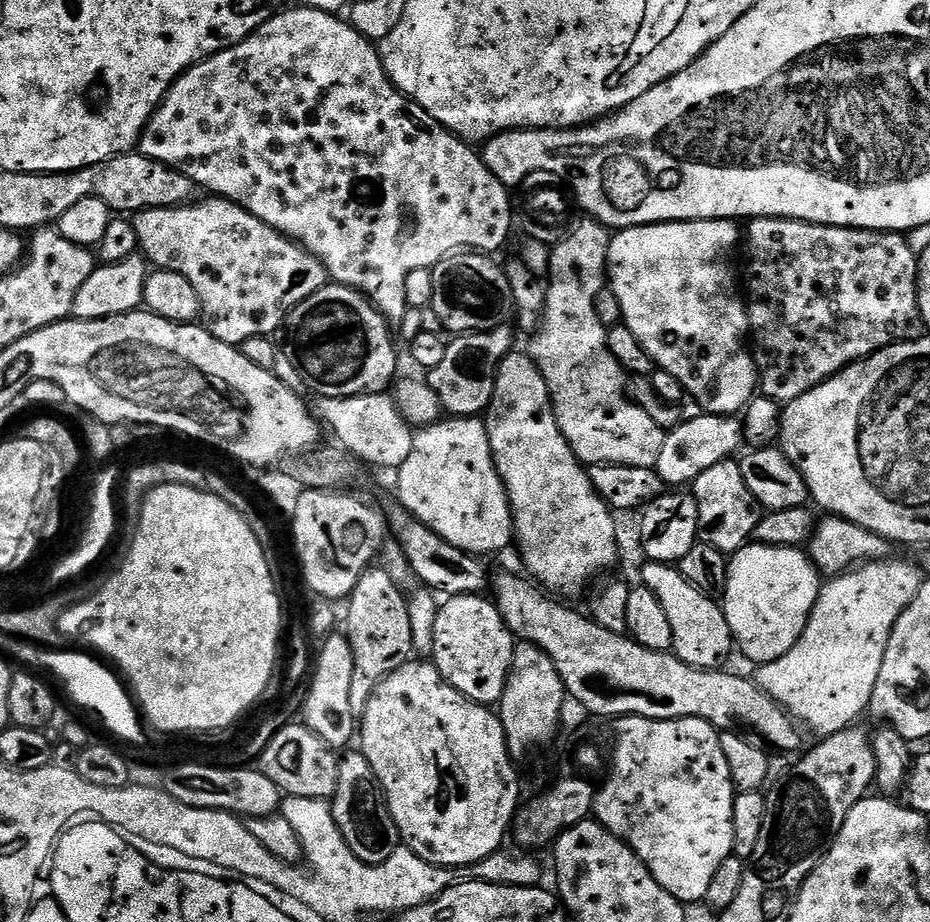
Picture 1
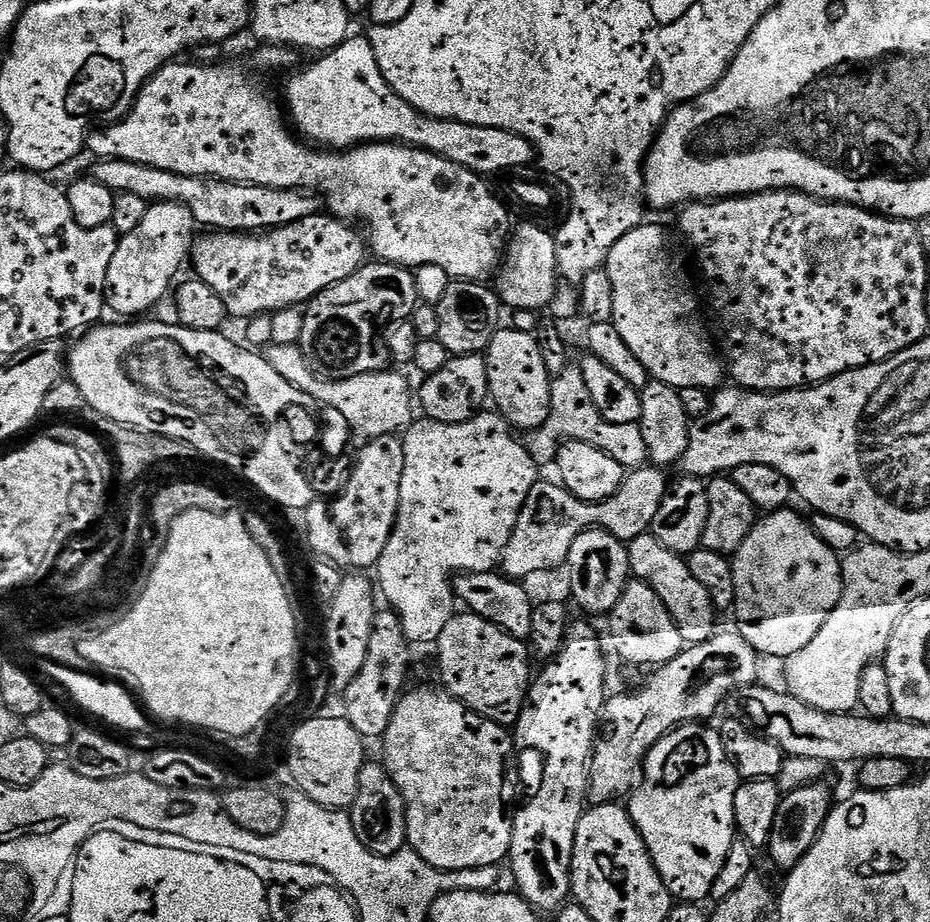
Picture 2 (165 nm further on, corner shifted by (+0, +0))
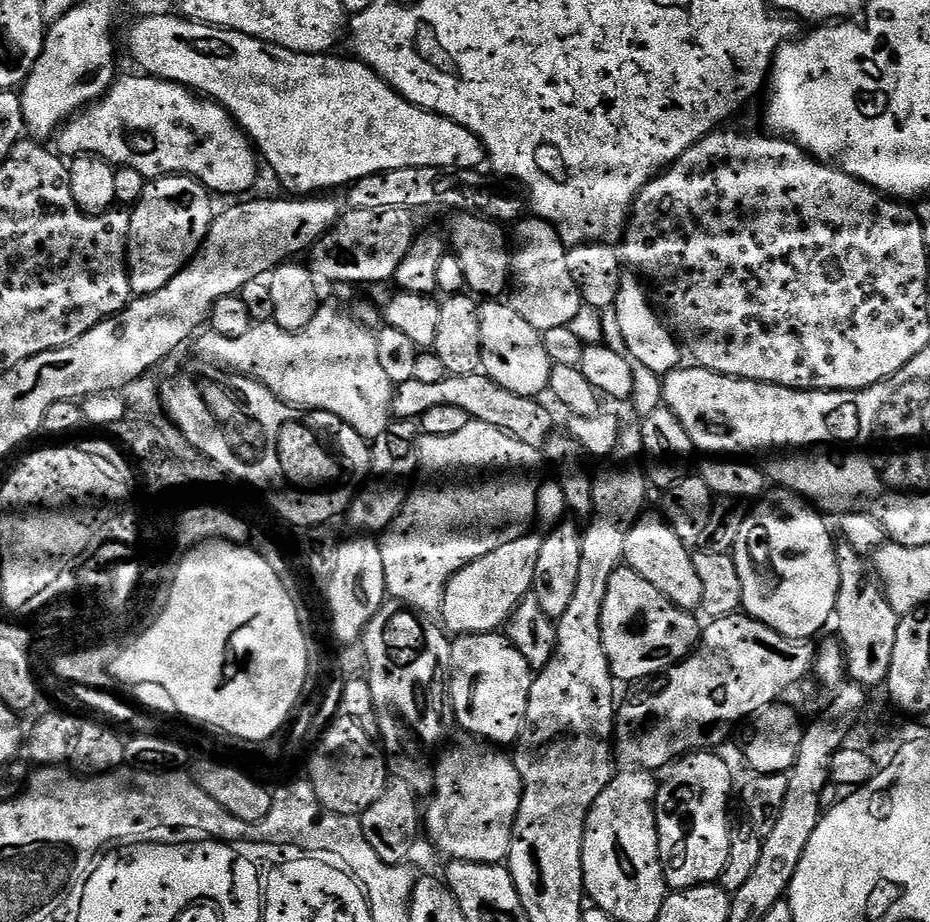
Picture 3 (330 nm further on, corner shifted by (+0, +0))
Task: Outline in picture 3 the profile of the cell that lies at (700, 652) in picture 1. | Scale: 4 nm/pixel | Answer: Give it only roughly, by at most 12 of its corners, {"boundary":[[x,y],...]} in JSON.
{"boundary":[[645,515],[626,538],[627,567],[695,613],[702,581],[667,519]]}

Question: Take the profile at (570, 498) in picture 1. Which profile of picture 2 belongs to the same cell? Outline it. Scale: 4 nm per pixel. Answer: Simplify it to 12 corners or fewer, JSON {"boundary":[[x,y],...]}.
{"boundary":[[501,327],[488,394],[513,429],[543,428],[552,380],[531,331]]}

